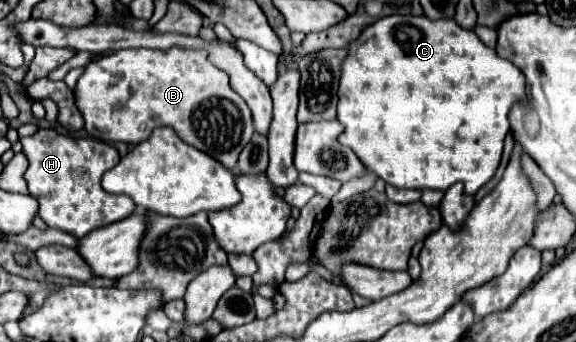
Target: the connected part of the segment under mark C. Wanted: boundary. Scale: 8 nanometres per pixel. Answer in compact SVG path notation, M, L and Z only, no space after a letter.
M385 16L373 26L367 26L363 34L351 42L349 46L349 56L345 58L345 72L341 74L339 82L339 106L337 106L337 120L345 126L345 132L339 136L339 142L343 146L349 146L359 160L379 178L383 178L387 184L393 184L397 188L413 188L413 190L441 190L445 192L449 186L455 182L463 182L463 192L473 196L485 182L491 180L495 174L499 162L501 162L501 152L503 152L503 140L509 132L509 110L517 102L525 102L525 78L523 72L509 60L501 58L493 48L485 46L475 30L461 28L453 18L443 18L443 20L429 20L427 16Z

